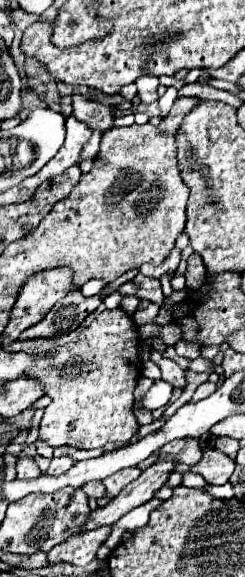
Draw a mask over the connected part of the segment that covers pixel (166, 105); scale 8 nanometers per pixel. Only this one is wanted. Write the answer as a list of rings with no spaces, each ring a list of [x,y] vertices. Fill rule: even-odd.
[[[169,87],[167,88],[167,92],[157,100],[159,102],[159,110],[161,110],[161,118],[167,118],[167,114],[171,110],[175,98],[177,98],[177,90],[174,87]]]

